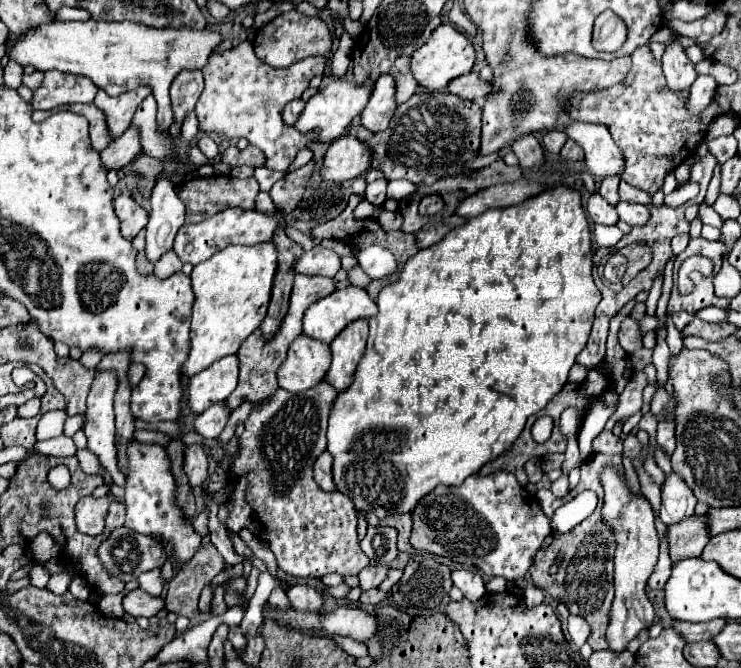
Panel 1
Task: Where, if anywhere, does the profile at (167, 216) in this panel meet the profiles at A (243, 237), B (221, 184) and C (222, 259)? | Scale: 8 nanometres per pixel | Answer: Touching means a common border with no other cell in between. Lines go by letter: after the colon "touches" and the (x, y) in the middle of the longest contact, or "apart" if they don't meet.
A: touches (176, 234)
B: touches (182, 201)
C: apart

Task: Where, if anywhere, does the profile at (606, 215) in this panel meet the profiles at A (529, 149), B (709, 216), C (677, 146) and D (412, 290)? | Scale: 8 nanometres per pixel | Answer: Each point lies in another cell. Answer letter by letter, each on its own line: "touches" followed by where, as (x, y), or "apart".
A: apart
B: apart
C: apart
D: touches (586, 212)

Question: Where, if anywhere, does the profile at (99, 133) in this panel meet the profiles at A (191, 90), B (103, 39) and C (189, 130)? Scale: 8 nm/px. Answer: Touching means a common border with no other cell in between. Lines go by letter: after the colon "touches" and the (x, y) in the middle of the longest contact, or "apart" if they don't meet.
A: apart
B: apart
C: apart

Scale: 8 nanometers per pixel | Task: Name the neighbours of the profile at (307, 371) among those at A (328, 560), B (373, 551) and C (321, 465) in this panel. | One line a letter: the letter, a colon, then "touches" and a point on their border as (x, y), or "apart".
A: touches (304, 390)
B: apart
C: apart

